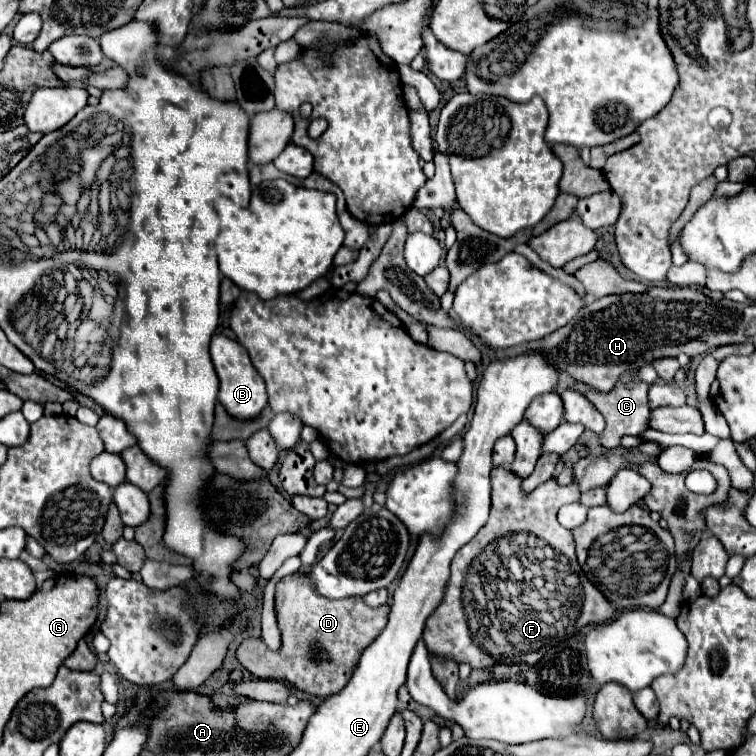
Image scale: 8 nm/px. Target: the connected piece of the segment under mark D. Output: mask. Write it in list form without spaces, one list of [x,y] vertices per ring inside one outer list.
[[[295,572],[281,579],[276,585],[274,596],[275,613],[277,613],[277,625],[281,631],[283,645],[279,651],[271,651],[261,639],[245,639],[237,649],[239,663],[255,677],[259,679],[275,679],[283,681],[287,685],[293,685],[295,689],[317,695],[317,697],[329,697],[337,693],[345,683],[349,681],[351,673],[355,671],[359,657],[363,649],[383,631],[389,617],[389,605],[381,607],[369,607],[363,603],[361,597],[347,597],[347,599],[325,599],[313,593],[313,584],[307,574]]]

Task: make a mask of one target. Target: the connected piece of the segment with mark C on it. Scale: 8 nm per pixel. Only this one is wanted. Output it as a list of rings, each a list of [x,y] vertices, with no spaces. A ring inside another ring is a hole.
[[[619,379],[619,383],[609,391],[609,393],[599,393],[599,391],[587,391],[585,397],[595,405],[595,409],[605,417],[605,429],[597,435],[601,447],[605,449],[615,449],[621,445],[621,437],[623,435],[639,435],[647,429],[647,421],[649,421],[649,401],[647,401],[647,389],[649,385],[643,381],[623,381]]]

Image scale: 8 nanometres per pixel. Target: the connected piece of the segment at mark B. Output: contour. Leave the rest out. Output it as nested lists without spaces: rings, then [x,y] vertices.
[[[215,335],[211,339],[211,359],[221,381],[219,401],[225,407],[225,411],[235,419],[243,419],[243,421],[257,419],[261,411],[267,407],[267,391],[265,391],[265,381],[253,367],[247,351],[237,341],[225,335]]]

